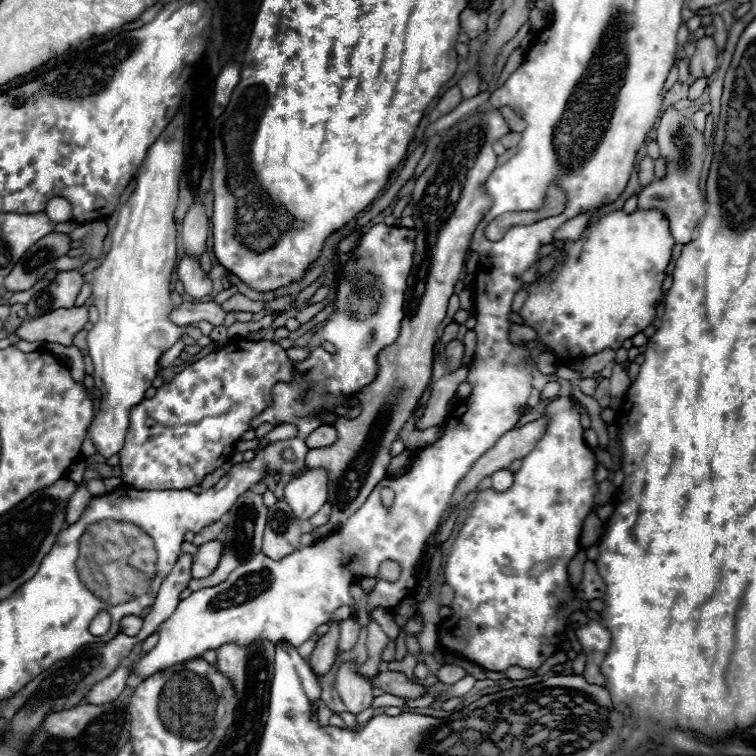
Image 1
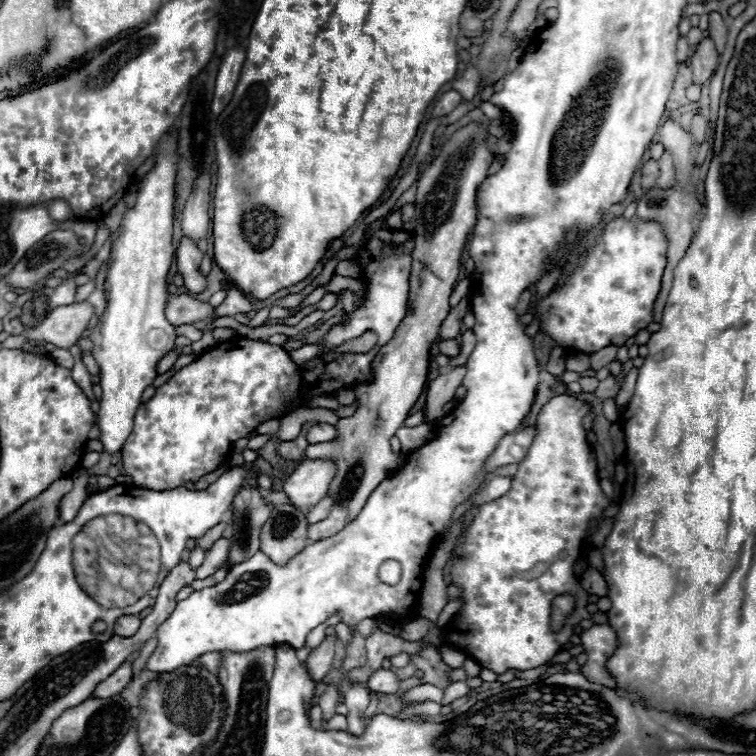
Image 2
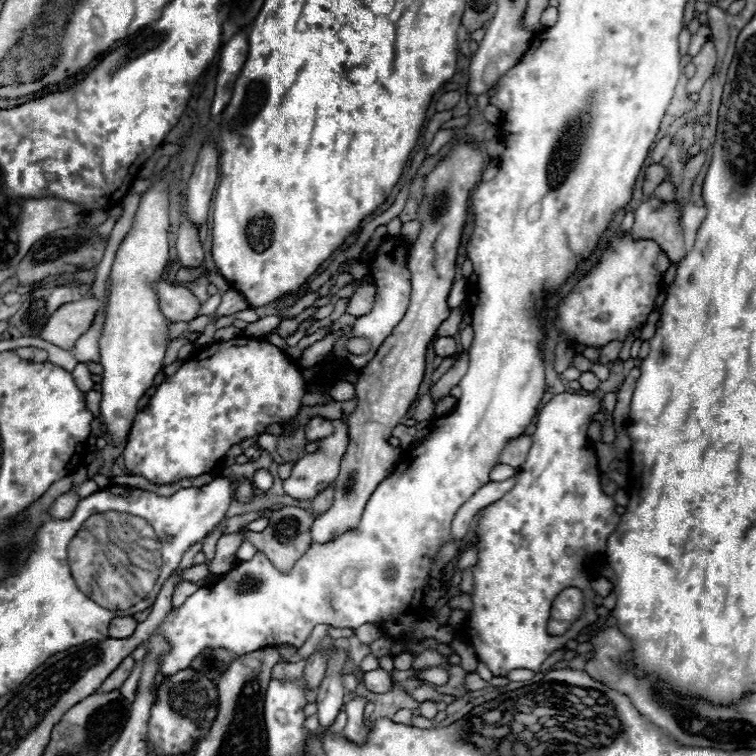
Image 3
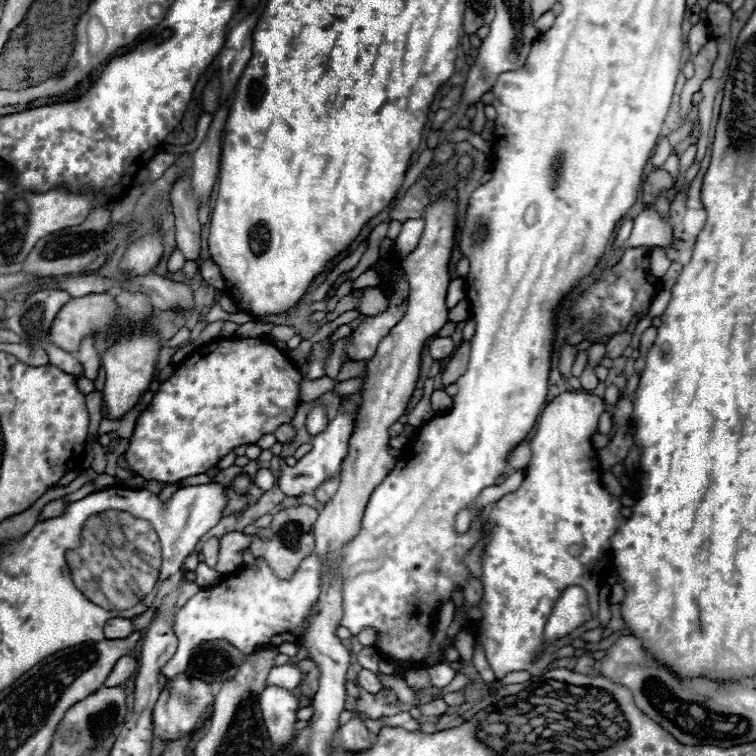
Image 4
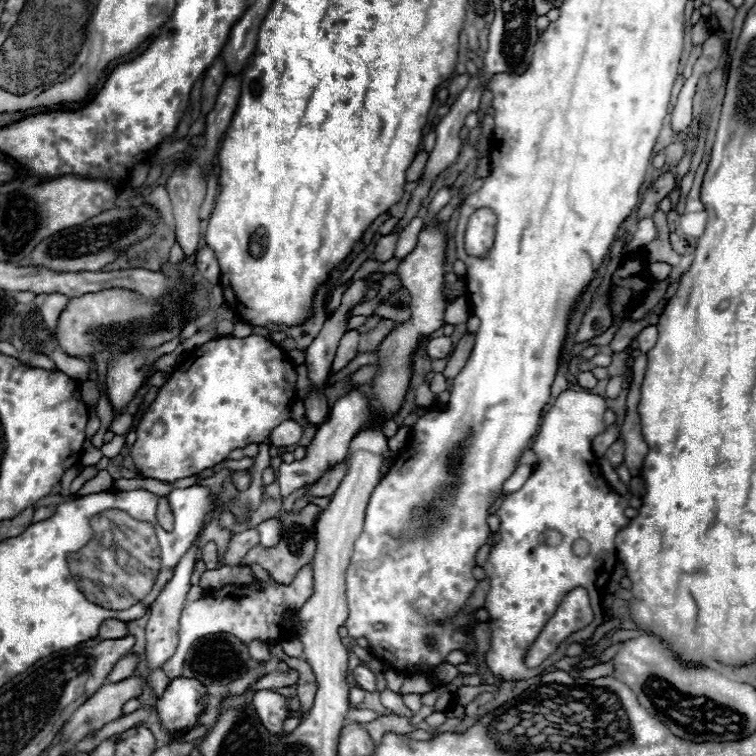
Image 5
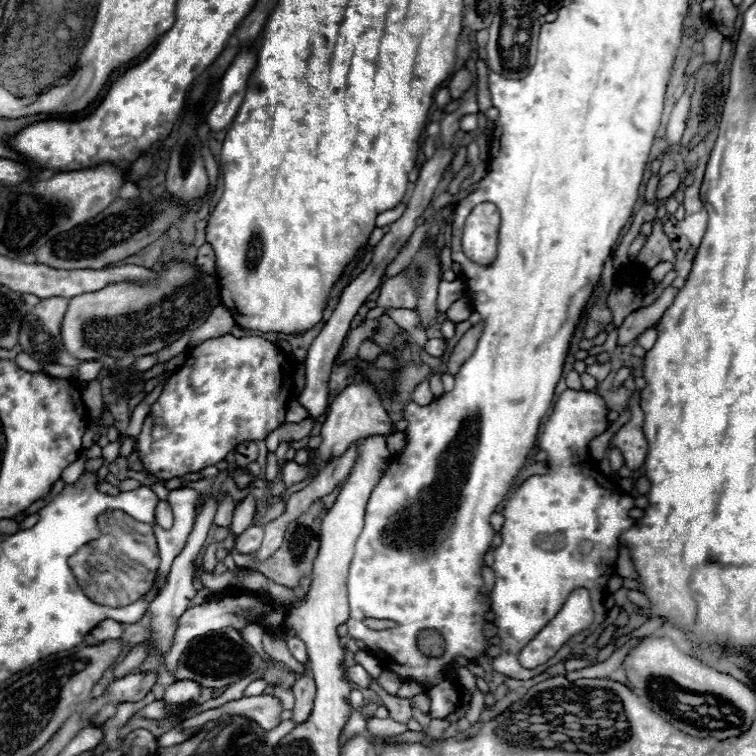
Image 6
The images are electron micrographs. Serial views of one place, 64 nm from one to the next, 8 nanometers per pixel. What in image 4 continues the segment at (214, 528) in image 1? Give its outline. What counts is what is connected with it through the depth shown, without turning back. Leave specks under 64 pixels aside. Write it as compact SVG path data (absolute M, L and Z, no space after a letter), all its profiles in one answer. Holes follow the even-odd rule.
M210 538L204 542L202 546L202 554L204 554L204 562L214 568L216 560L218 560L218 538Z

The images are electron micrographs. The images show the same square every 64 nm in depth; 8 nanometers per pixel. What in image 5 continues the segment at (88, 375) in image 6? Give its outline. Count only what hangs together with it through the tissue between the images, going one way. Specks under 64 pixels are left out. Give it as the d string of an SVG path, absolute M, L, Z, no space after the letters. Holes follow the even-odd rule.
M52 352L50 358L52 358L52 362L58 366L60 372L64 372L64 374L80 380L80 382L88 378L90 366L88 366L88 362L84 362L82 358L68 356L68 354L64 354L64 352Z

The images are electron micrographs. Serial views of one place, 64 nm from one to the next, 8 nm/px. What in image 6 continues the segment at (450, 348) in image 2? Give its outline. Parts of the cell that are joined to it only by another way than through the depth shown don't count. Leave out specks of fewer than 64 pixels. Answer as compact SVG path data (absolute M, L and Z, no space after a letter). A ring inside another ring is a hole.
M432 338L432 340L426 342L424 350L426 350L430 356L440 358L440 356L446 352L446 340L444 340L444 338Z

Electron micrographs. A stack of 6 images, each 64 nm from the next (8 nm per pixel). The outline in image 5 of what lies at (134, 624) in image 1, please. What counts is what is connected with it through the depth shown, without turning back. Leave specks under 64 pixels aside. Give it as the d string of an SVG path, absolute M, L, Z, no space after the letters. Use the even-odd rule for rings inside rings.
M104 620L104 624L100 626L100 632L98 632L98 638L100 640L116 640L116 638L124 638L128 636L128 622L122 622L122 620Z

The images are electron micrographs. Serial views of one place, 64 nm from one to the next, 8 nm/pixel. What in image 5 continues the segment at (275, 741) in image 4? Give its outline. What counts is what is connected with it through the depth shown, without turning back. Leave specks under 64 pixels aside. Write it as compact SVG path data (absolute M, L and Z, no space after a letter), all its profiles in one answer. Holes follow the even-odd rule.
M260 690L254 696L254 708L262 720L262 724L268 728L270 734L280 734L284 720L290 716L290 704L282 694L276 694L274 690Z

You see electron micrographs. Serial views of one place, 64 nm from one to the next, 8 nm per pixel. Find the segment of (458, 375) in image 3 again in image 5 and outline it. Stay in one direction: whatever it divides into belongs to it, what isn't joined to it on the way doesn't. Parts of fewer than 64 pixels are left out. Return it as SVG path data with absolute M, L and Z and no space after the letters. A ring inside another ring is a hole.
M466 334L466 336L456 344L454 352L452 352L450 358L448 358L448 364L446 364L444 372L442 372L446 380L454 380L454 378L462 372L468 356L470 356L470 352L472 352L472 348L474 348L474 336L472 336L472 334Z

